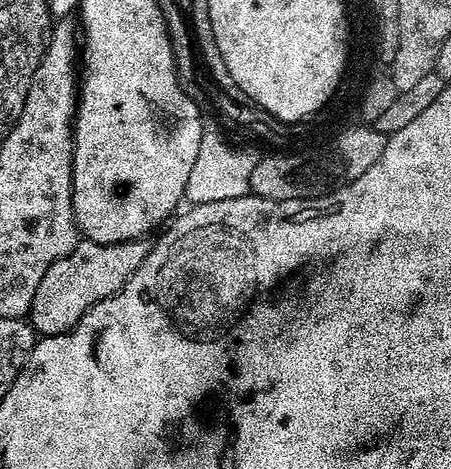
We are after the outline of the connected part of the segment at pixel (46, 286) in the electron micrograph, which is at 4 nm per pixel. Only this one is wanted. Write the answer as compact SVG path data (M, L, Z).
M145 238L118 244L100 244L94 240L78 239L70 252L47 266L47 274L43 274L39 286L35 289L35 298L31 298L27 313L34 333L41 336L58 336L70 332L83 318L83 314L91 310L91 306L120 292L131 274L139 270L150 247L150 241Z

